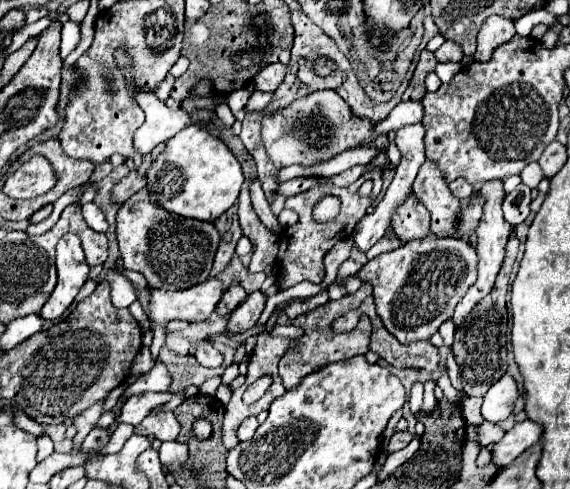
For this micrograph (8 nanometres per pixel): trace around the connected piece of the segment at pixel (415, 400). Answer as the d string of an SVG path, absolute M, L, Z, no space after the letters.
M417 382L411 388L411 396L409 396L409 408L411 408L411 412L417 414L417 410L421 408L421 404L423 404L423 384Z

